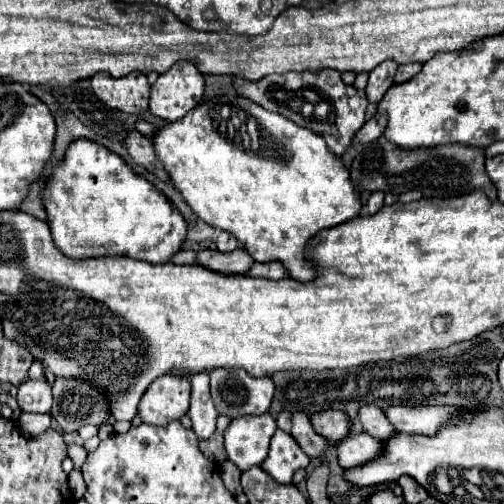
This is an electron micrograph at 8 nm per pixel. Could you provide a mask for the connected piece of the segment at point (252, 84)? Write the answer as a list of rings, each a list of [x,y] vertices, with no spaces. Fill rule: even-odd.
[[[321,69],[319,73],[313,73],[313,71],[293,73],[291,71],[285,75],[269,75],[269,77],[263,77],[261,81],[245,81],[241,77],[233,77],[233,87],[237,95],[247,97],[269,111],[277,111],[285,115],[297,125],[309,127],[313,133],[323,135],[327,139],[329,151],[335,153],[337,157],[341,157],[351,147],[353,135],[365,123],[367,99],[353,85],[345,85],[341,81],[341,73],[333,69]],[[357,95],[361,99],[359,107],[349,107],[349,101]],[[343,133],[349,133],[349,135],[343,135]]]

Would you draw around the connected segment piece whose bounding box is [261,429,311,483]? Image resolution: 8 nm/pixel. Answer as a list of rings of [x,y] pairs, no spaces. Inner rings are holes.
[[[277,429],[271,439],[269,457],[263,461],[261,469],[267,471],[277,483],[291,483],[291,477],[299,469],[307,469],[309,463],[311,459],[301,451],[297,441],[285,431]]]

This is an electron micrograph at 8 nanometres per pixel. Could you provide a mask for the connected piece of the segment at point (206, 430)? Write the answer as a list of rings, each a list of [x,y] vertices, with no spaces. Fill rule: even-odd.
[[[199,373],[191,377],[191,407],[187,415],[191,417],[193,431],[199,439],[209,439],[215,433],[217,411],[209,395],[209,375],[207,373]]]

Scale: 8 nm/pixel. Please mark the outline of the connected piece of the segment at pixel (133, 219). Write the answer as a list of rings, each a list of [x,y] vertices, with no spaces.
[[[75,141],[69,145],[63,163],[53,169],[43,201],[55,245],[73,259],[127,255],[147,263],[169,263],[171,257],[181,251],[187,237],[185,219],[171,207],[165,195],[159,193],[147,179],[133,173],[119,155],[91,141]]]

